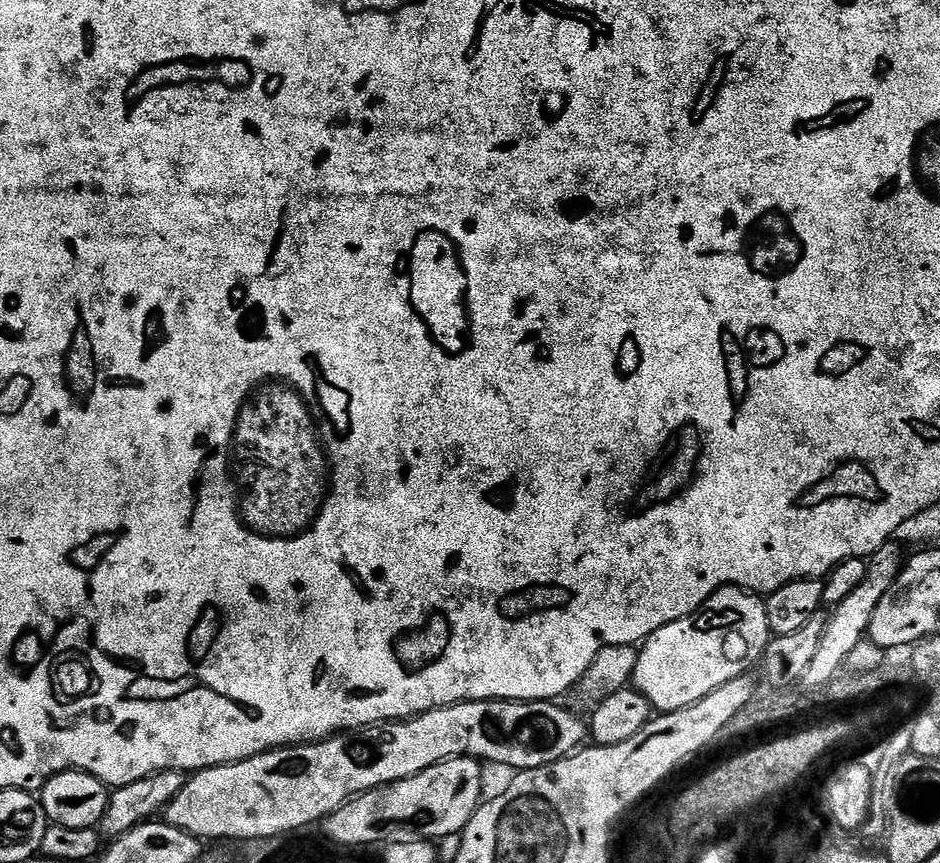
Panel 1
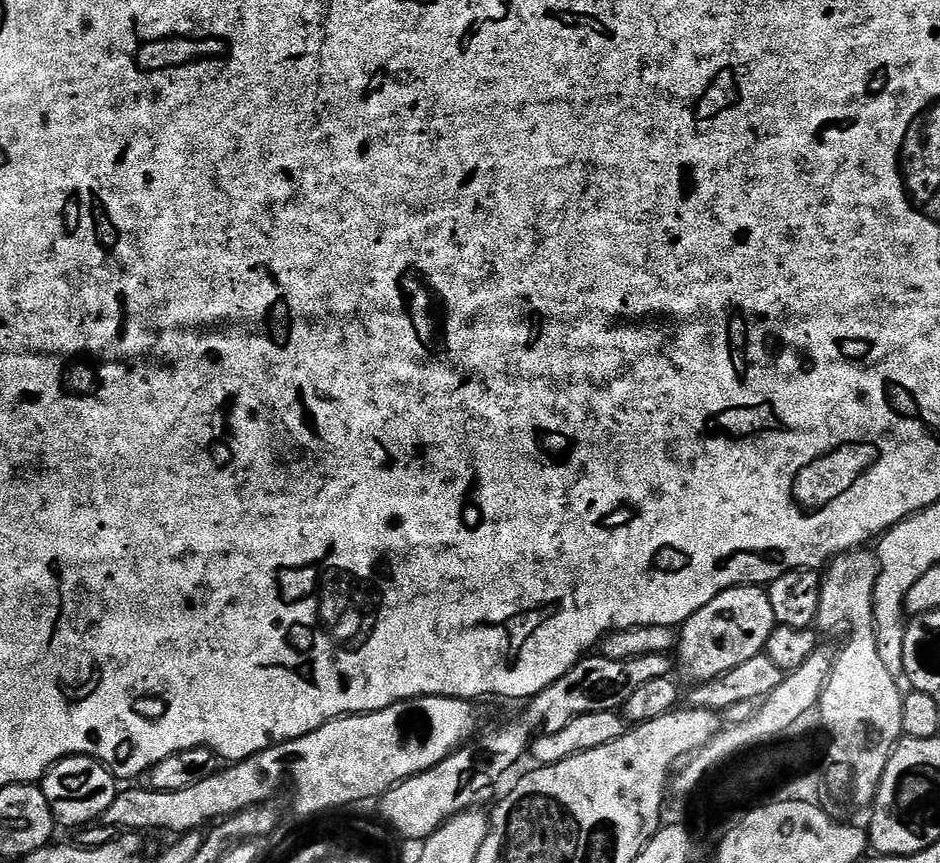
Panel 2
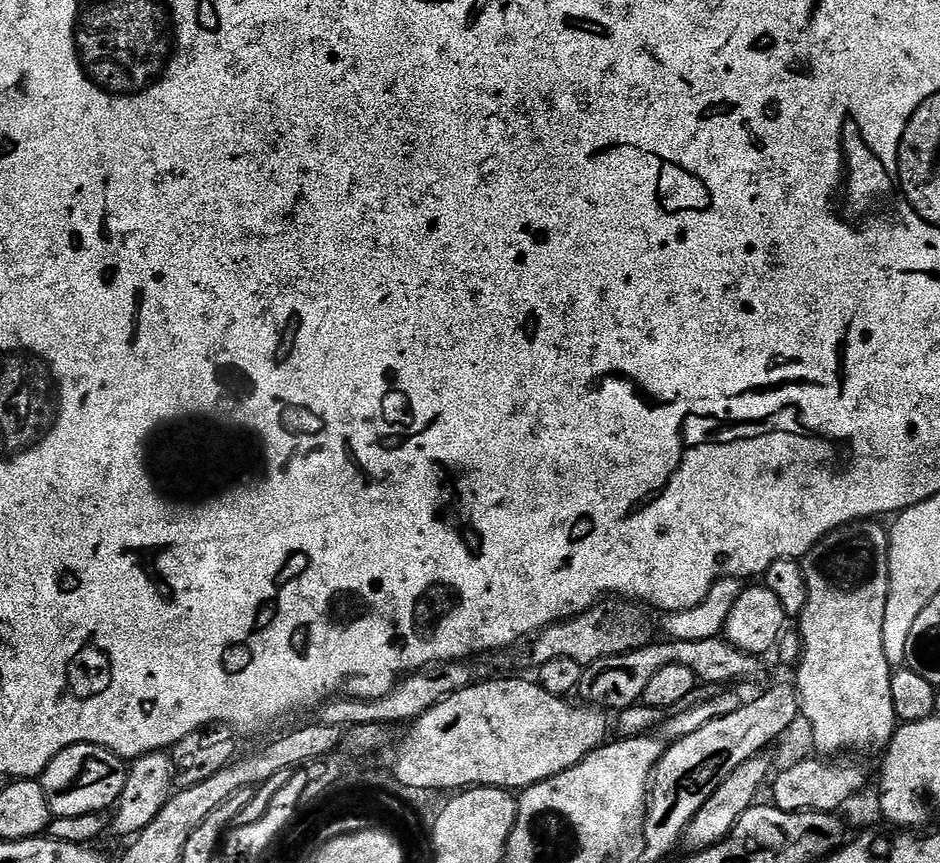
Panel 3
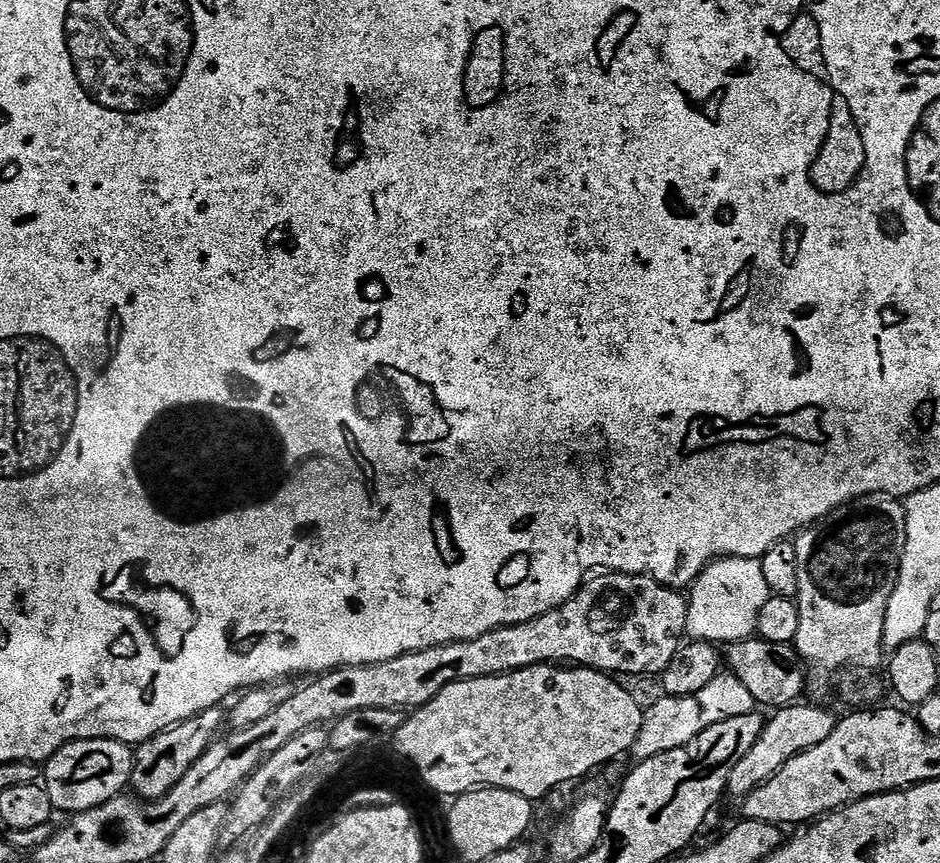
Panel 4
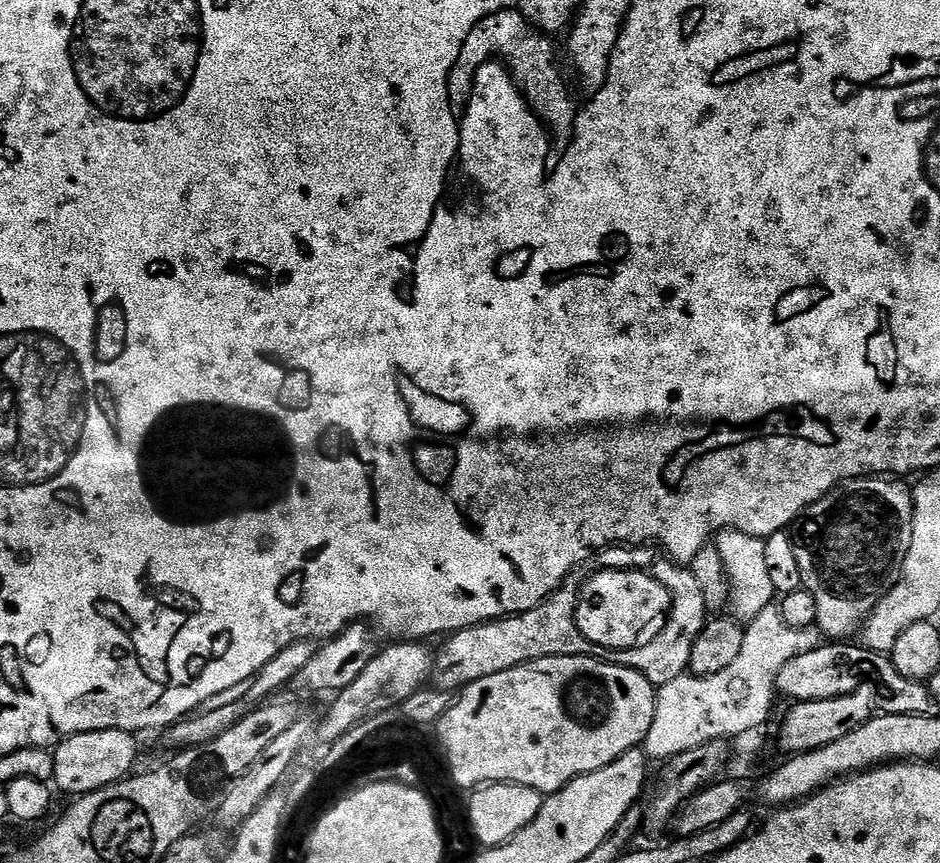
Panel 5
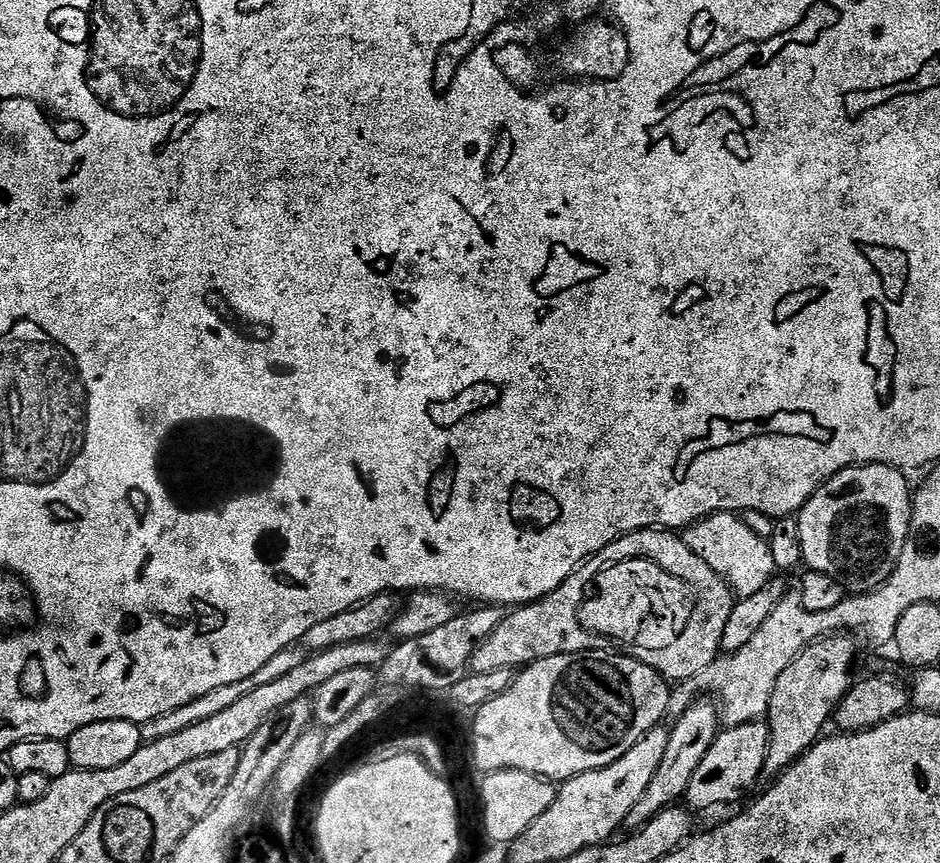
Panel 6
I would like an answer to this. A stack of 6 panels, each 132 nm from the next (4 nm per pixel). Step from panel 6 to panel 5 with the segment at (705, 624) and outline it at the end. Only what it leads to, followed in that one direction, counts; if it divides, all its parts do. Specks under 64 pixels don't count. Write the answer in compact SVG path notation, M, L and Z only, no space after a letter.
M609 546L589 556L577 568L573 568L564 583L538 606L525 612L517 612L515 616L501 616L498 620L486 620L483 624L475 624L463 628L460 632L451 633L441 643L445 644L441 646L440 652L438 648L435 653L430 677L431 687L437 692L452 694L482 678L490 678L490 674L502 674L502 670L514 670L514 666L529 664L538 658L555 656L589 656L595 660L605 660L608 664L633 668L657 686L674 682L674 678L688 672L690 650L694 650L694 638L698 638L710 616L710 610L702 594L702 586L698 586L698 578L694 578L691 570L684 572L684 601L681 604L680 601L673 603L670 623L658 638L654 638L654 642L648 644L646 650L612 652L609 648L594 646L594 642L582 638L576 625L576 597L580 595L580 587L592 573L621 566L650 566L653 573L664 574L660 572L668 572L674 568L671 559L656 560L655 550L657 551L652 546Z

